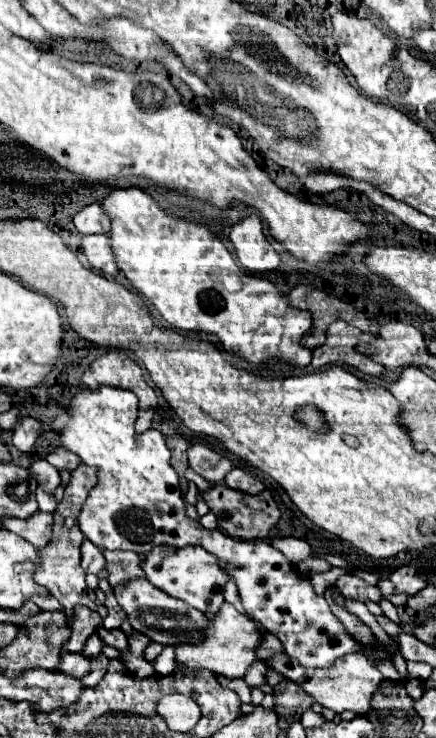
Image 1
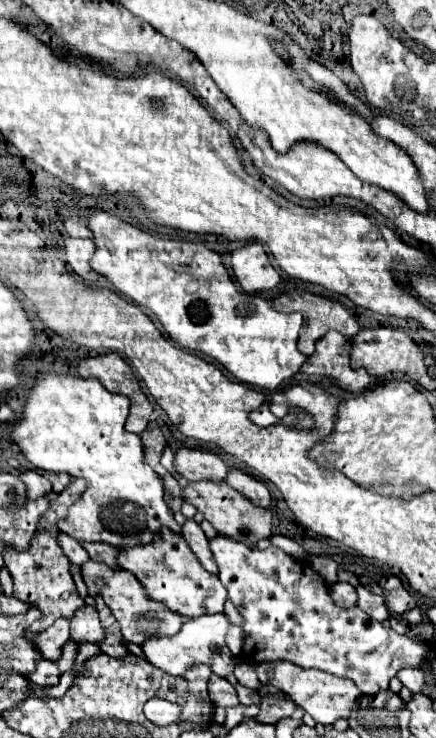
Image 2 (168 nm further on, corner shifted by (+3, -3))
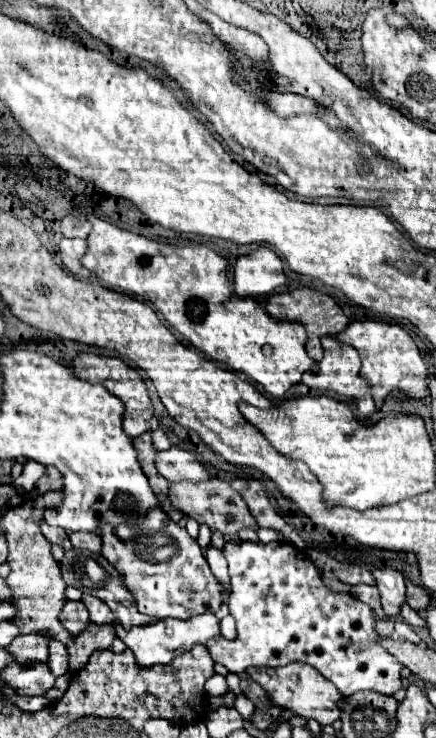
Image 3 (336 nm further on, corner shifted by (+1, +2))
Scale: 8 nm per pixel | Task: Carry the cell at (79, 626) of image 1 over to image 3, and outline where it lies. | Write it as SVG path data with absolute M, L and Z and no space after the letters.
M21 634L9 644L15 662L47 662L47 638L41 634Z

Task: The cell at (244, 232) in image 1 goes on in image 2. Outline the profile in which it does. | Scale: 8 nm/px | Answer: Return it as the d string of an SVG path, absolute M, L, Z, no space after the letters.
M243 245L231 253L233 273L245 293L259 293L273 289L281 277L271 265L263 245Z

